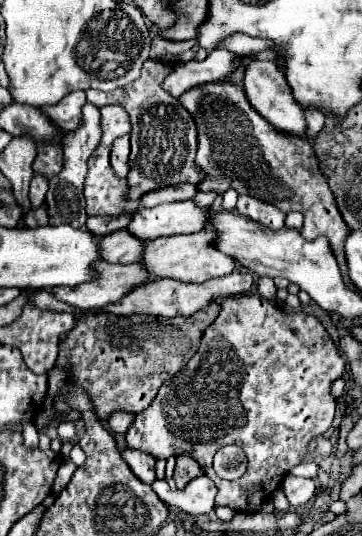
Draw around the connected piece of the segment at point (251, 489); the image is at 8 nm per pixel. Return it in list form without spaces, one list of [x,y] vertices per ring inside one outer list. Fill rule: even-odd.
[[[229,296],[221,302],[219,316],[205,330],[195,356],[177,376],[163,382],[153,404],[135,416],[135,422],[125,432],[125,440],[129,448],[151,452],[151,456],[163,460],[181,454],[191,456],[199,462],[205,476],[217,484],[217,506],[231,506],[237,512],[257,512],[261,502],[281,486],[285,474],[303,462],[307,444],[329,430],[337,406],[335,396],[331,396],[331,384],[343,372],[345,360],[315,316],[285,312],[265,298]],[[225,444],[245,448],[249,466],[239,480],[223,480],[211,466],[213,454]]]

